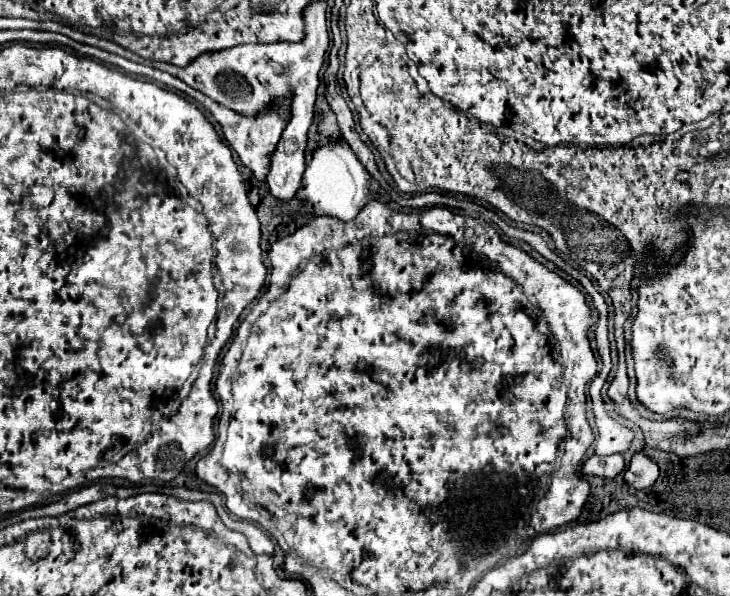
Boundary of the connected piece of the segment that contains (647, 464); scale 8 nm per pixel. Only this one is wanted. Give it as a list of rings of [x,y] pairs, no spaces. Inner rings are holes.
[[[636,453],[630,461],[628,471],[624,473],[626,485],[634,489],[648,489],[656,483],[656,479],[658,479],[658,465],[644,453]]]

